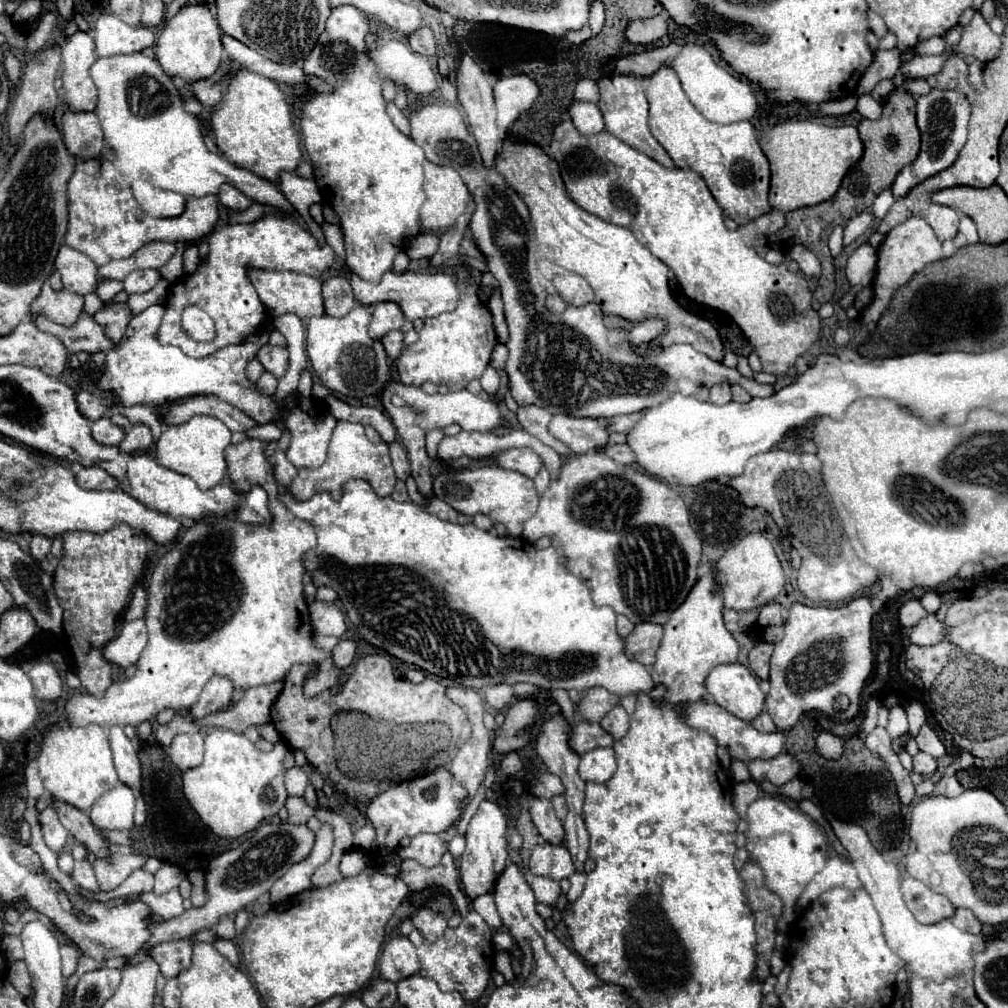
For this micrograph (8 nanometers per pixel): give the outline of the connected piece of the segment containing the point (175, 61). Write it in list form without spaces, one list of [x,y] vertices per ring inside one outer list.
[[[213,1],[189,3],[181,7],[175,13],[175,17],[169,19],[167,25],[161,29],[155,45],[155,57],[169,77],[179,75],[187,83],[197,79],[207,79],[221,65],[221,57],[223,57],[221,37],[223,37],[223,31],[217,25],[217,19],[213,15]]]

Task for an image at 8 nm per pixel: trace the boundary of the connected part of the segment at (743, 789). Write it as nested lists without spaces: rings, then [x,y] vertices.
[[[753,781],[737,783],[733,789],[733,807],[741,819],[747,819],[747,807],[759,797],[759,785]]]

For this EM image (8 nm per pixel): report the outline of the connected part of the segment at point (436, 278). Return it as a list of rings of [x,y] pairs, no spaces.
[[[389,271],[381,277],[379,285],[375,285],[371,281],[363,281],[361,277],[353,275],[353,289],[355,289],[355,299],[363,305],[375,305],[381,301],[397,303],[401,307],[405,319],[409,319],[409,321],[423,319],[423,317],[435,317],[443,311],[453,311],[457,307],[457,297],[459,297],[455,277],[445,275],[445,273],[413,273],[413,271],[393,273],[393,271]]]

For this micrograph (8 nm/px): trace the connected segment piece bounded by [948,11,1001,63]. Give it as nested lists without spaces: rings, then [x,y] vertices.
[[[975,11],[971,23],[967,27],[963,27],[960,42],[948,49],[957,49],[963,55],[973,55],[981,63],[987,63],[993,57],[997,57],[997,53],[1001,49],[1001,39],[989,29],[989,25],[981,17],[981,13]]]

